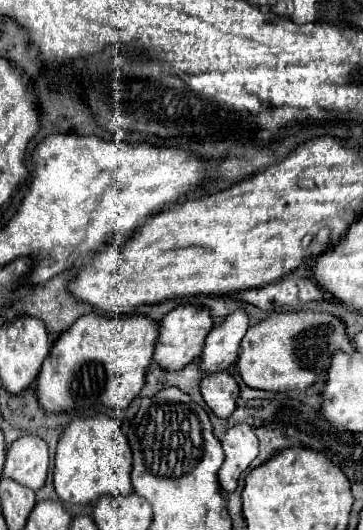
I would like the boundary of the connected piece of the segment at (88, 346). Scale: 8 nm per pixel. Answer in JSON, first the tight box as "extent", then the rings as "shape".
{"extent":[35,313,157,413],"shape":[[[93,313],[79,317],[55,341],[49,357],[45,359],[45,365],[41,365],[41,373],[37,375],[37,387],[35,387],[37,401],[41,401],[41,409],[45,409],[45,413],[65,413],[97,403],[127,409],[145,383],[145,371],[147,365],[151,363],[155,343],[157,343],[157,323],[151,321],[149,317],[135,315],[123,319],[107,319]]]}

